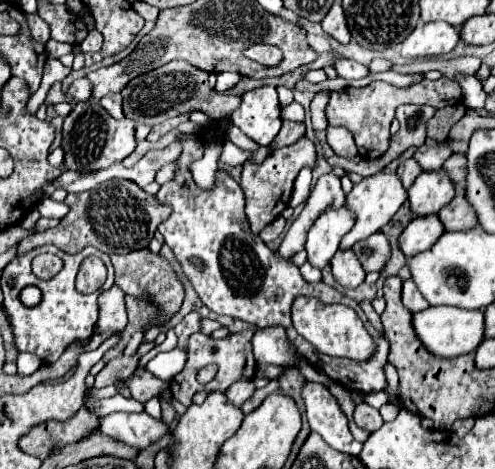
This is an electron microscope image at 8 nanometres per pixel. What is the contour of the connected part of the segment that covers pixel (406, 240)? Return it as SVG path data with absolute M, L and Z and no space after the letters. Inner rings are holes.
M433 213L429 217L413 217L411 223L399 237L399 247L407 257L413 257L421 251L427 251L435 241L445 233L439 217Z

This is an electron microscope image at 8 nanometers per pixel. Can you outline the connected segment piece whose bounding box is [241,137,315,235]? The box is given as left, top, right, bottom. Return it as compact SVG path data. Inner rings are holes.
M301 137L289 147L275 149L273 155L267 157L265 163L261 163L261 165L247 163L243 167L241 189L243 189L245 201L247 201L245 203L245 213L247 213L251 231L255 235L259 235L259 231L265 225L269 225L287 207L287 203L291 199L291 193L293 193L293 181L295 181L297 173L301 171L301 167L305 167L305 165L309 165L309 167L315 165L315 145L307 137Z

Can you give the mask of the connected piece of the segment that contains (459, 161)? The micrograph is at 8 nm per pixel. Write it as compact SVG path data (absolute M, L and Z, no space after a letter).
M455 153L451 155L443 169L451 175L451 179L457 183L457 185L463 185L465 183L465 153Z

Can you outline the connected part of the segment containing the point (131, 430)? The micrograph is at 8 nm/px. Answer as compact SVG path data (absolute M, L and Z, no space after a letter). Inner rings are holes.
M111 413L99 419L99 429L131 447L145 449L167 433L167 425L143 413Z

